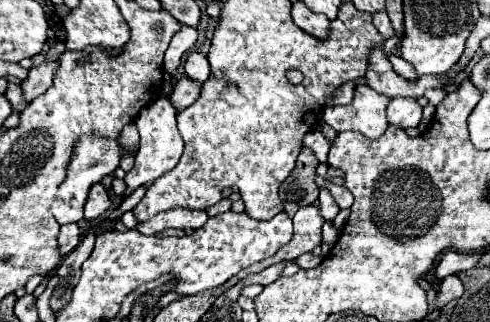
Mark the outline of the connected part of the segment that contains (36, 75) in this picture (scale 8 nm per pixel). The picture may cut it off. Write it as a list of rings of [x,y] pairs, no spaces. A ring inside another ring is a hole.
[[[46,60],[46,62],[42,62],[40,66],[30,68],[28,78],[22,82],[24,96],[28,96],[28,100],[34,100],[34,98],[40,96],[46,88],[50,88],[56,70],[58,70],[58,60]]]

